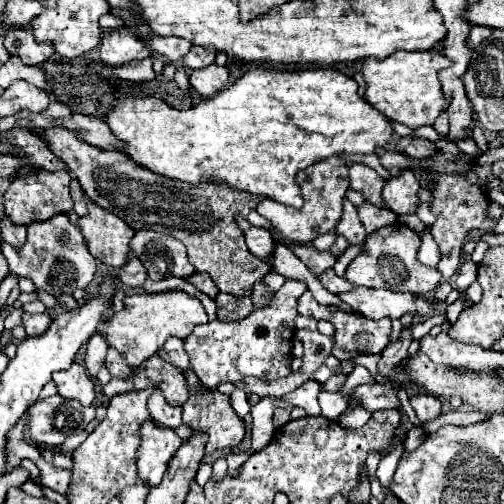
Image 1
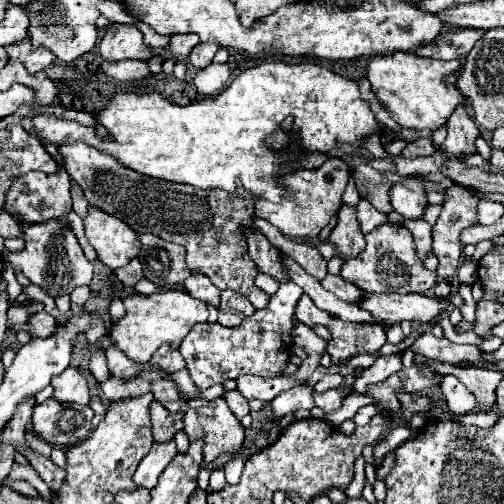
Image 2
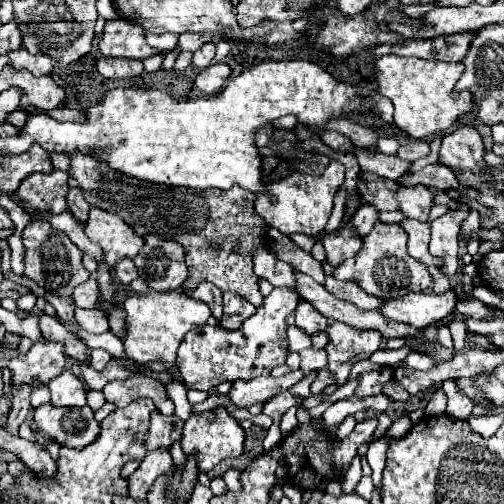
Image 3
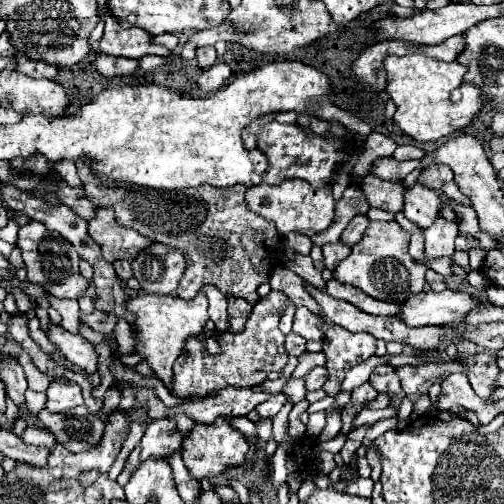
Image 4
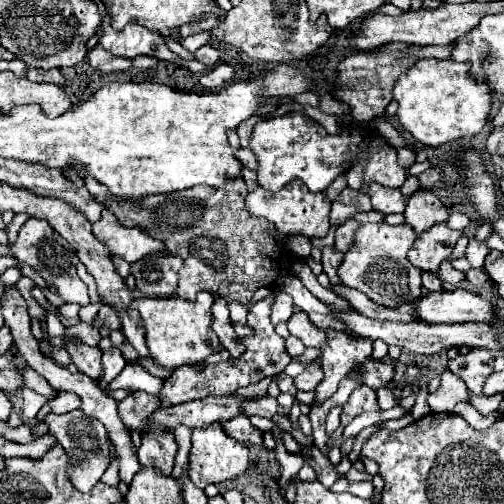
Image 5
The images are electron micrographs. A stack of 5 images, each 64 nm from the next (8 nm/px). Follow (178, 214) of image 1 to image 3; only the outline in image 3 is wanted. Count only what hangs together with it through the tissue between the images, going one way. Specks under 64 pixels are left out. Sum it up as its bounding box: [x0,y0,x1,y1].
[68,152,268,308]

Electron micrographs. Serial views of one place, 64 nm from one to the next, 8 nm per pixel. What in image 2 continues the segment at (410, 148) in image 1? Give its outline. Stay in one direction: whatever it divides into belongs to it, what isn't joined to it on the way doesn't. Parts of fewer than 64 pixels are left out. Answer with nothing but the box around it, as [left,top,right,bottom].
[402,138,434,158]

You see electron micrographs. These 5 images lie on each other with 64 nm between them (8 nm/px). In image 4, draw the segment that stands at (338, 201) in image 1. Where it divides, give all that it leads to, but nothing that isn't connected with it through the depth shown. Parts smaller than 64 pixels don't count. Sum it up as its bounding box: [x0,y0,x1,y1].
[246,180,334,236]

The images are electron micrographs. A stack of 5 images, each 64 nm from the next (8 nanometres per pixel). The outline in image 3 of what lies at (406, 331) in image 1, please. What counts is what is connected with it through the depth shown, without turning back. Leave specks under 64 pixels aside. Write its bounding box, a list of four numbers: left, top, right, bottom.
[356,364,394,396]

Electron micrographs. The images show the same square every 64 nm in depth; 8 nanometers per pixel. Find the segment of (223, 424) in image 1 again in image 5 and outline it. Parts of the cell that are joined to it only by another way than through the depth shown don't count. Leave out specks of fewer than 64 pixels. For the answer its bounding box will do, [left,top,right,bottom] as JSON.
[188,424,248,488]

